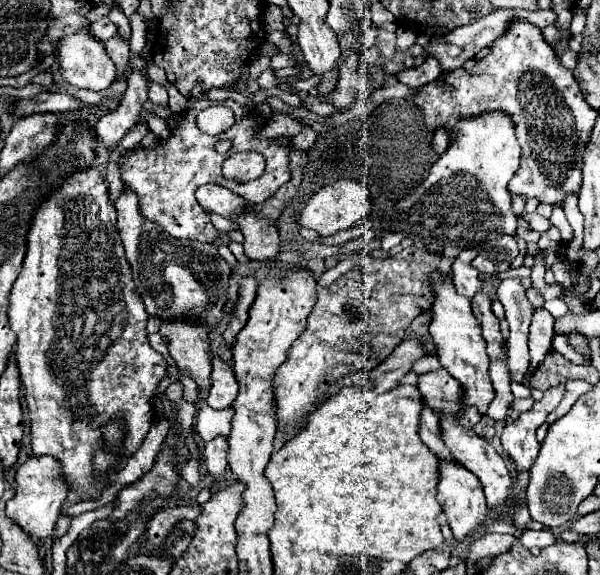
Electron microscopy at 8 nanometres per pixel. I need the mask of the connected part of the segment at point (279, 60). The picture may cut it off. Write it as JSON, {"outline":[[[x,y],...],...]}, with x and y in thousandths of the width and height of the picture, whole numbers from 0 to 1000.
{"outline":[[[460,94],[452,99],[450,118],[453,122],[488,115],[493,110],[485,94]]]}

